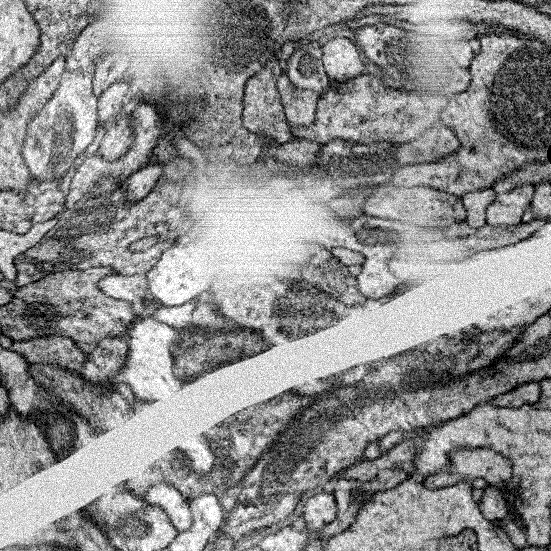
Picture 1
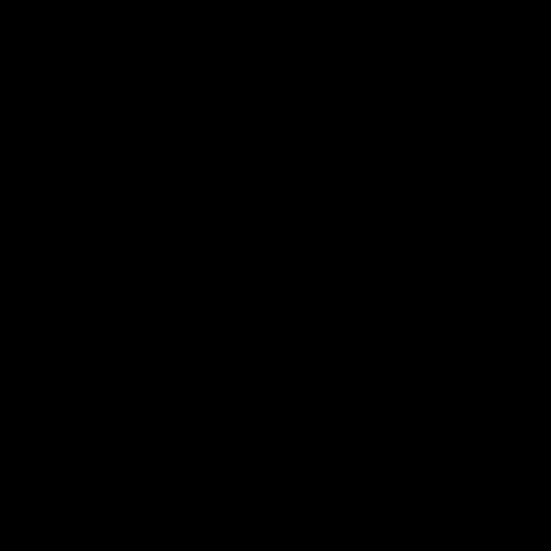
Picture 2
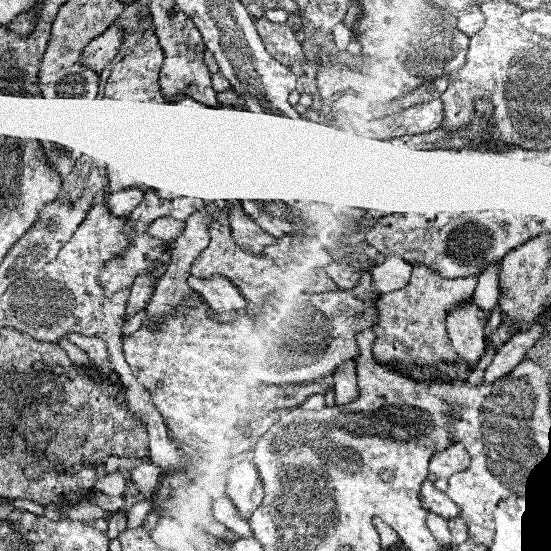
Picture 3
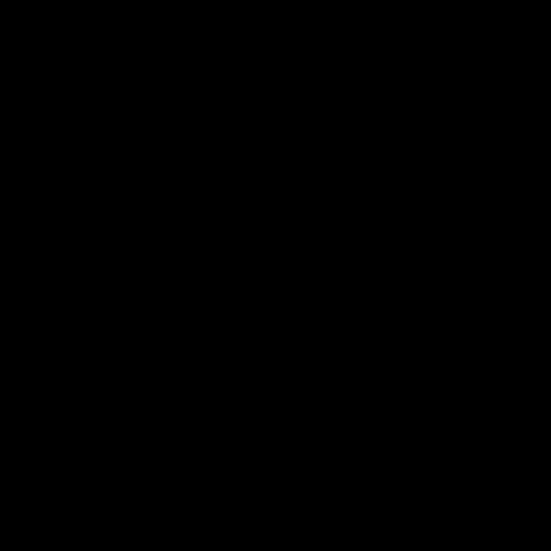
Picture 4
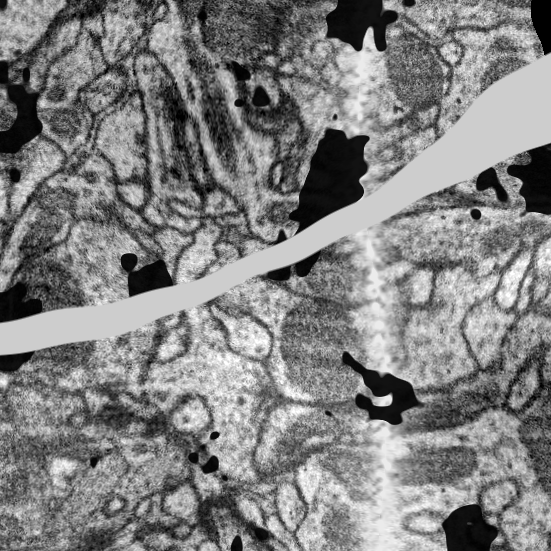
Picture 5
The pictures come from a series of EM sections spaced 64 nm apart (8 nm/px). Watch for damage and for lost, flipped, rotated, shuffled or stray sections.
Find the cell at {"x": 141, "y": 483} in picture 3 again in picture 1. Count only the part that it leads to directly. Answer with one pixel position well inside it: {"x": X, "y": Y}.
{"x": 177, "y": 509}

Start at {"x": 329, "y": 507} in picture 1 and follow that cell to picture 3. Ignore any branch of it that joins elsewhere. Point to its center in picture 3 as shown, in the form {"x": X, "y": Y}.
{"x": 244, "y": 489}

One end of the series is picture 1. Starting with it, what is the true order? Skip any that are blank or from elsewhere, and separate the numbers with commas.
1, 5, 3

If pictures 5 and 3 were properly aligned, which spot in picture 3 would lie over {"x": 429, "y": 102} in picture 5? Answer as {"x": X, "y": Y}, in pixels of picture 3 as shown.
{"x": 440, "y": 73}

